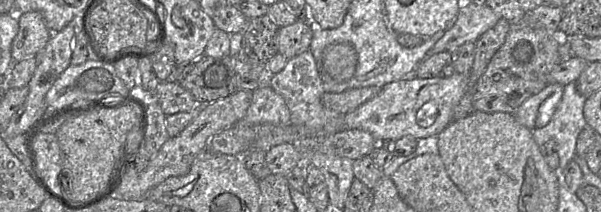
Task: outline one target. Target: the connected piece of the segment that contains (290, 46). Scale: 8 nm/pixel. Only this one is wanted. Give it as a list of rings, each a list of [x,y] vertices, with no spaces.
[[[297,21],[280,29],[279,52],[288,60],[310,50],[313,30],[309,22]]]

